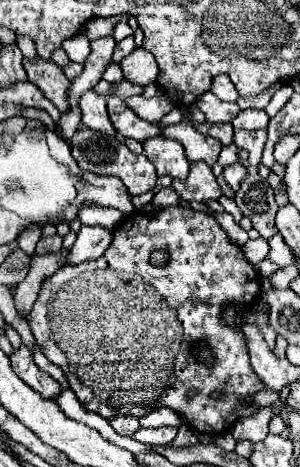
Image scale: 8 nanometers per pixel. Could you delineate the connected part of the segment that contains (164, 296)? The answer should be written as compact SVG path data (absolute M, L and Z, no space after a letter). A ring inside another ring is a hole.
M166 207L158 215L136 211L132 217L124 217L124 221L114 229L114 239L100 259L84 261L80 265L64 265L52 277L44 279L36 305L26 319L42 353L68 375L72 391L88 411L94 411L104 419L112 419L116 415L142 417L152 409L170 407L196 433L200 435L208 433L216 437L228 431L240 417L250 417L258 409L256 405L250 405L250 399L254 393L264 389L264 383L250 367L244 333L226 327L220 319L220 313L228 303L252 305L260 291L258 283L260 283L260 275L256 273L254 265L246 261L242 249L228 239L228 235L222 231L222 227L214 217L208 217L202 211L192 211L188 207ZM156 249L164 249L170 253L170 261L164 267L150 265L150 253ZM92 269L112 269L114 273L120 273L120 405L108 405L108 401L100 401L96 393L84 393L88 385L84 385L84 381L80 381L80 377L72 373L72 365L68 365L68 353L64 353L64 349L56 345L56 337L52 337L52 329L48 329L48 301L56 297L56 289L64 289L64 281L72 281L76 273L92 273ZM132 341L176 341L176 357L172 357L172 369L168 369L168 381L164 381L164 389L160 389L156 397L140 397L140 393L132 393L132 357L136 357L136 353L132 353ZM200 341L206 341L214 353L216 363L212 367L200 363L194 357ZM214 391L222 391L224 397L212 399Z

